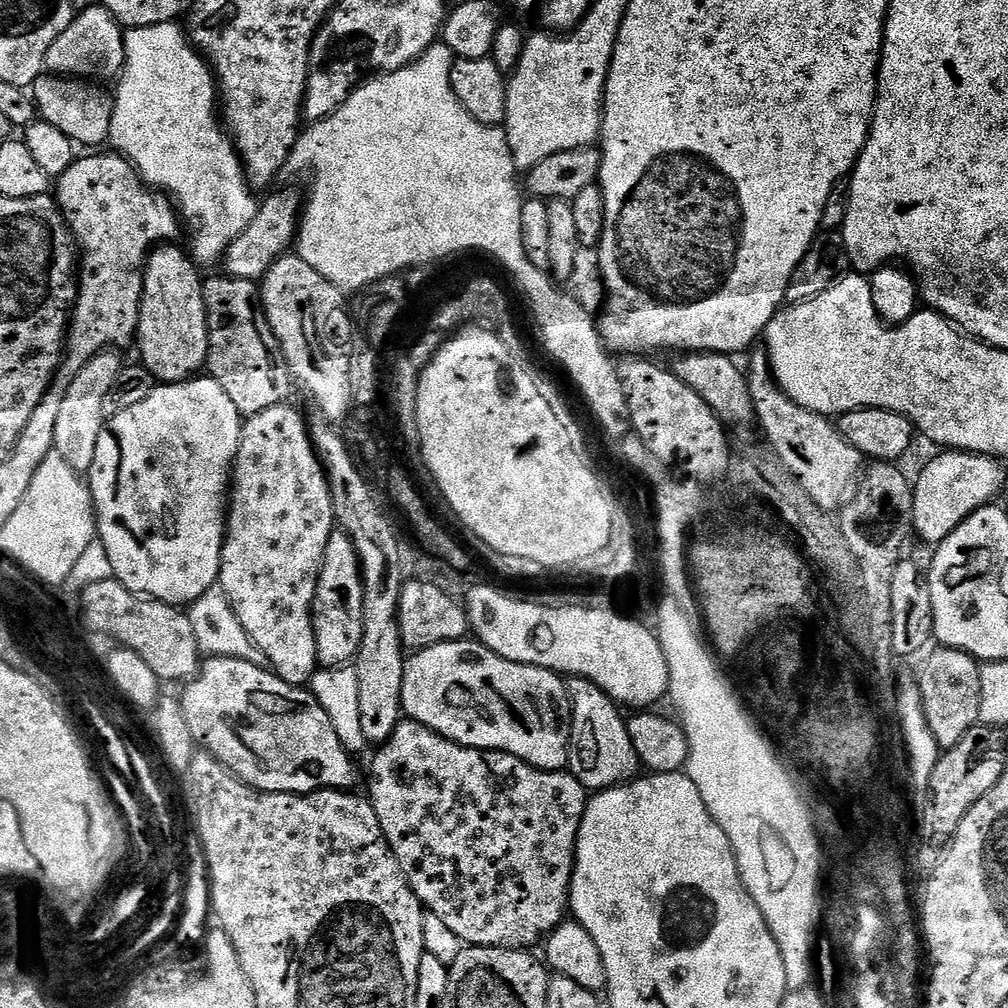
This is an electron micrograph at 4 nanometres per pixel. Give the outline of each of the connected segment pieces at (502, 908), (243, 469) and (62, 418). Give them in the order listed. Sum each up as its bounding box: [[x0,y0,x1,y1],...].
[[368,719,589,949],[218,402,337,686],[54,351,122,474]]

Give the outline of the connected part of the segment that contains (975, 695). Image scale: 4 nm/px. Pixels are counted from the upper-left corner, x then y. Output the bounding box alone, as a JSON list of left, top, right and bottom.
[918,646,982,750]

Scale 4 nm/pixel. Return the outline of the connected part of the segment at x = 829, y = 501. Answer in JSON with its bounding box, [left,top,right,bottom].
[746,351,861,513]

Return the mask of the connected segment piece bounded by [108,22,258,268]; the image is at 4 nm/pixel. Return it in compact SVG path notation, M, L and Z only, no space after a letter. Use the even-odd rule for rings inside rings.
M179 23L159 24L158 26L142 26L141 28L129 28L124 33L124 71L118 77L116 92L114 91L114 103L112 106L112 121L110 122L110 134L108 140L111 147L119 155L131 160L137 172L143 178L145 184L159 191L165 192L174 199L179 215L183 221L192 226L190 236L190 254L199 267L206 268L214 263L216 265L223 259L226 249L230 243L246 230L254 214L257 213L257 199L248 185L247 173L243 166L243 161L236 151L235 144L232 143L229 133L223 129L218 115L218 84L214 79L214 73L205 57L197 52L195 44L192 43L187 31L183 27L179 28Z

